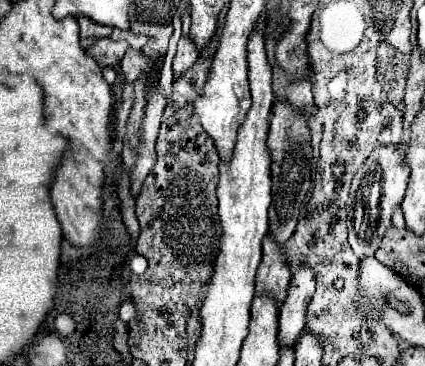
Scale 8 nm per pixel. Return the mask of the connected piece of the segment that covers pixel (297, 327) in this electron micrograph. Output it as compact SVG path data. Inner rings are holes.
M301 264L291 278L287 298L279 308L279 344L295 346L297 338L305 332L305 312L313 292L315 274L309 266Z

